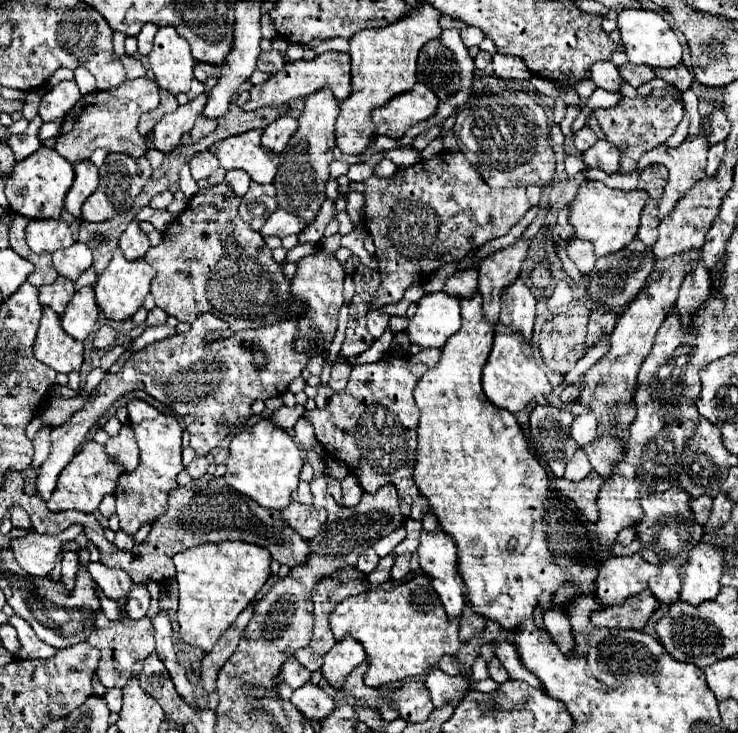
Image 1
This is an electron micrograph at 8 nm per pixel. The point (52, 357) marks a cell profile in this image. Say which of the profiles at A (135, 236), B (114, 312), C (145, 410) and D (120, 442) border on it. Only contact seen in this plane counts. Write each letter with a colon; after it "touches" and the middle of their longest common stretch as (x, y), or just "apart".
A: apart
B: apart
C: apart
D: apart

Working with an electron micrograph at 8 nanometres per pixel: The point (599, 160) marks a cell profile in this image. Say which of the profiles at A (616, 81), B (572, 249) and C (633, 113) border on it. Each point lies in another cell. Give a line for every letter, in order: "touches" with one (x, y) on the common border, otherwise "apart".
A: apart
B: apart
C: touches (619, 152)

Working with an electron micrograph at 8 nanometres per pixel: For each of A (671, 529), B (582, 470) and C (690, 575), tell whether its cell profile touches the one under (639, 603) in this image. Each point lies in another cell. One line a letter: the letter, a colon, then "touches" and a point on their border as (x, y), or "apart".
A: touches (654, 596)
B: apart
C: apart

